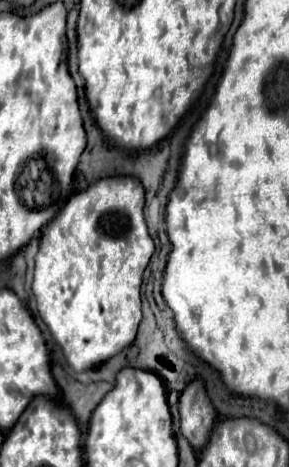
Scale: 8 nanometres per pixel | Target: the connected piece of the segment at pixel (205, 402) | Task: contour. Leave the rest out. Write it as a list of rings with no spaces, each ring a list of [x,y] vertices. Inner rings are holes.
[[[199,379],[191,381],[181,393],[179,413],[181,413],[181,433],[187,437],[187,441],[195,451],[201,451],[209,441],[209,433],[213,429],[217,413]]]

